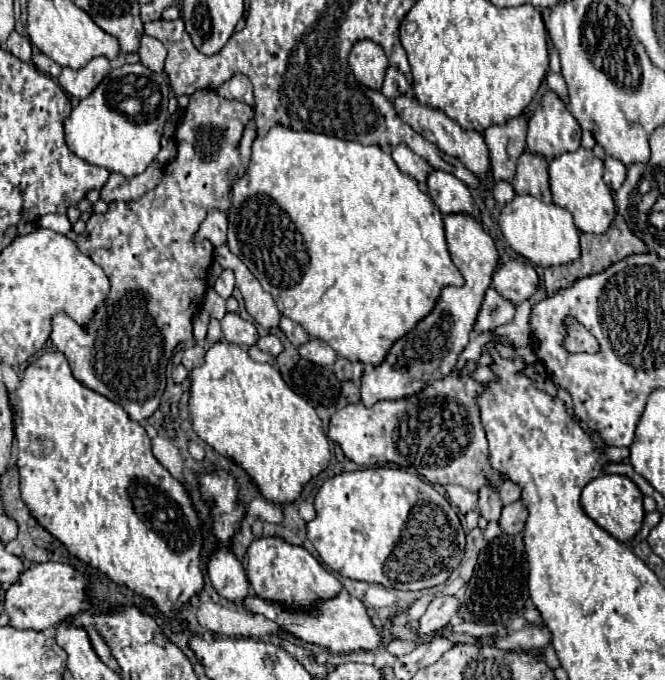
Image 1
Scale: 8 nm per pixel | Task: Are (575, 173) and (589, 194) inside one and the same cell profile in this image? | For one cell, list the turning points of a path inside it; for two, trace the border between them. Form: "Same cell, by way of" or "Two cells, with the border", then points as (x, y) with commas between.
Same cell, by way of (587, 182)

